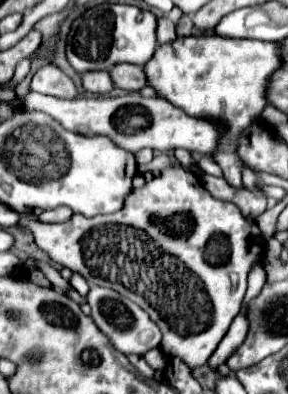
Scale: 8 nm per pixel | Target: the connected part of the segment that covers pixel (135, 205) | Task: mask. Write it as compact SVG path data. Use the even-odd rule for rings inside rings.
M180 165L166 167L140 189L132 189L118 213L96 217L72 215L66 223L42 223L34 217L20 215L18 225L26 225L32 231L36 245L46 251L54 263L80 273L90 287L110 287L138 303L162 331L162 353L180 357L192 369L208 363L242 309L250 267L264 261L264 243L260 241L256 223L246 219L234 203L214 199L206 191L204 181ZM174 215L176 223L170 223Z

